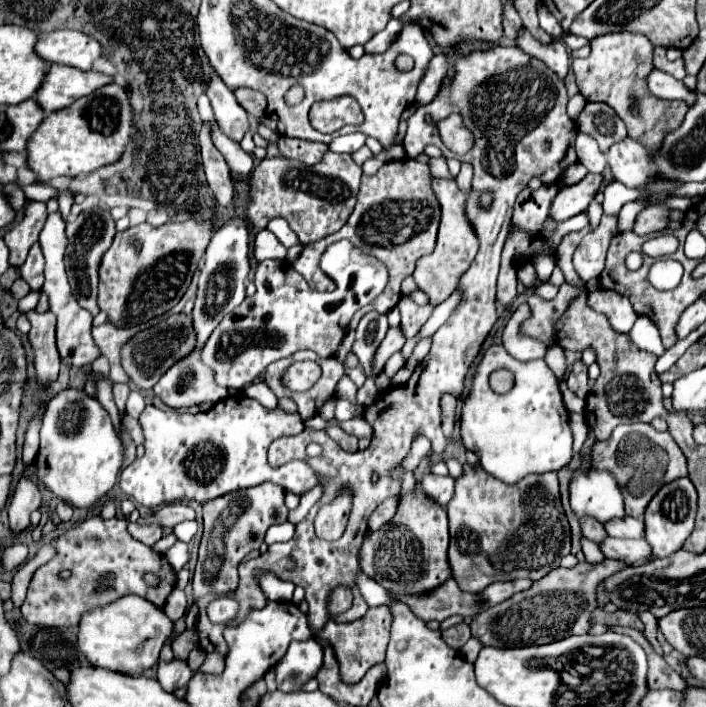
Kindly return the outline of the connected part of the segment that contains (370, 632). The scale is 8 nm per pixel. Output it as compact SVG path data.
M380 605L380 607L370 607L366 611L364 617L350 621L350 623L328 623L318 631L314 631L314 635L324 641L328 641L334 649L338 667L340 667L340 679L344 683L358 683L364 673L376 665L384 661L384 653L386 653L386 643L388 643L388 635L390 635L390 623L392 623L392 611L388 605Z

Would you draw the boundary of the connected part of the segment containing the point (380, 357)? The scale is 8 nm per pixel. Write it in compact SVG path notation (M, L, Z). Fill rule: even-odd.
M390 327L382 345L378 347L376 351L376 357L374 357L374 373L380 373L384 363L390 359L390 355L398 353L402 349L402 345L406 343L406 337L402 335L402 329L400 327Z

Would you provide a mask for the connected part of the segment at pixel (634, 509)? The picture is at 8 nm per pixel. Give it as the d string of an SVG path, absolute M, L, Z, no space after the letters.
M630 423L618 425L610 439L596 441L590 451L590 467L598 471L610 471L624 495L626 515L642 517L650 499L658 493L658 489L674 479L686 477L686 457L682 449L674 443L670 433L658 433L648 423Z

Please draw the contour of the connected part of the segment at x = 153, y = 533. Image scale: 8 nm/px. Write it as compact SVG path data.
M130 523L128 531L134 539L138 539L146 545L154 545L162 537L162 525L160 523Z

